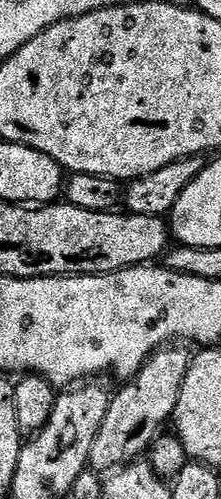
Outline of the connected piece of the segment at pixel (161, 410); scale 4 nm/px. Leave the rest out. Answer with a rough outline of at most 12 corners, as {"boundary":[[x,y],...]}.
{"boundary":[[189,348],[155,349],[111,396],[89,468],[139,460],[167,428]]}

